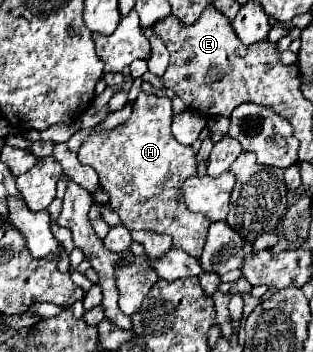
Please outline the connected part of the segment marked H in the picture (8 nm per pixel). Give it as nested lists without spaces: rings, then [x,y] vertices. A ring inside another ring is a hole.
[[[139,93],[129,121],[111,131],[91,131],[77,157],[99,175],[101,189],[109,195],[109,207],[121,217],[127,229],[149,229],[173,237],[173,247],[199,259],[209,219],[191,213],[183,199],[183,183],[195,177],[195,155],[171,135],[171,99],[153,93]]]

